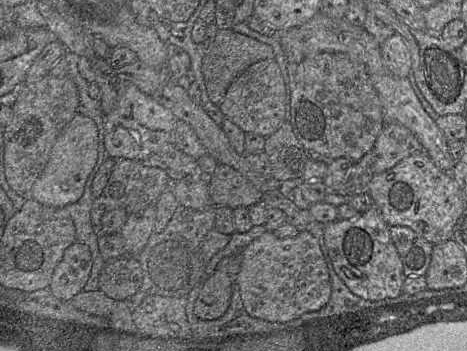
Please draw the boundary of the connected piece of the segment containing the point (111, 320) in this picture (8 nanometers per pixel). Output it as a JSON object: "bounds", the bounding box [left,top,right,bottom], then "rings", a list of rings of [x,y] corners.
{"bounds":[71,289,137,332],"rings":[[[100,289],[80,291],[71,299],[71,304],[90,314],[104,317],[113,330],[137,332],[128,303],[107,296]]]}

